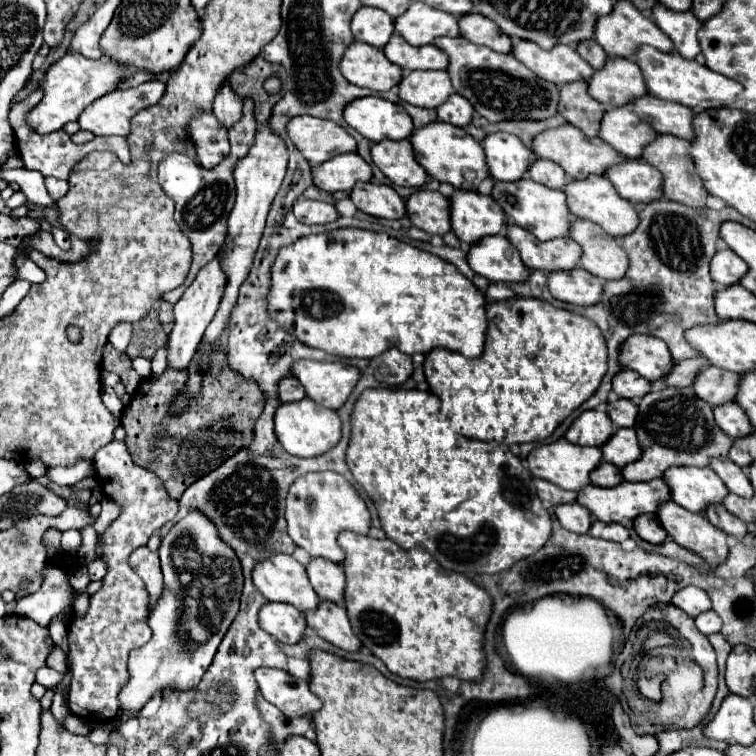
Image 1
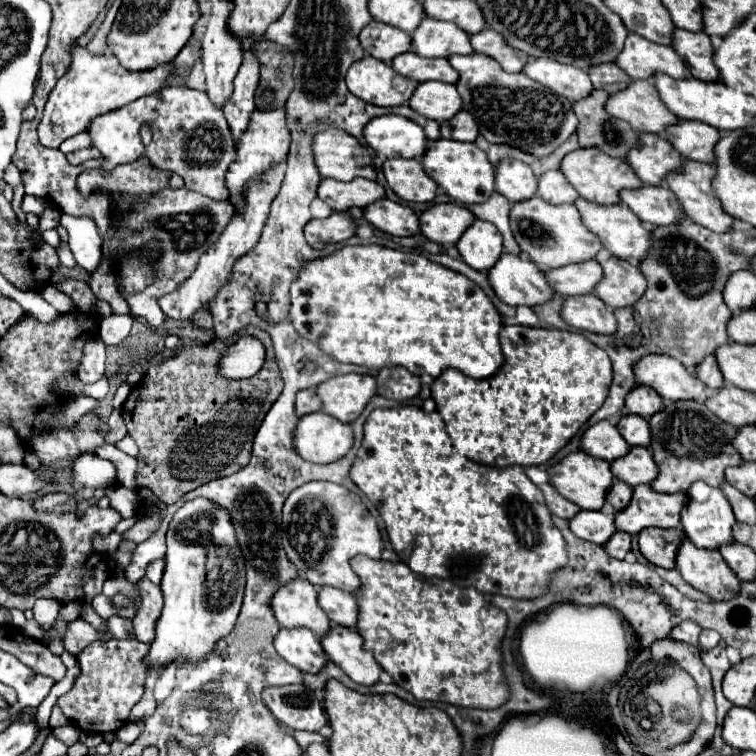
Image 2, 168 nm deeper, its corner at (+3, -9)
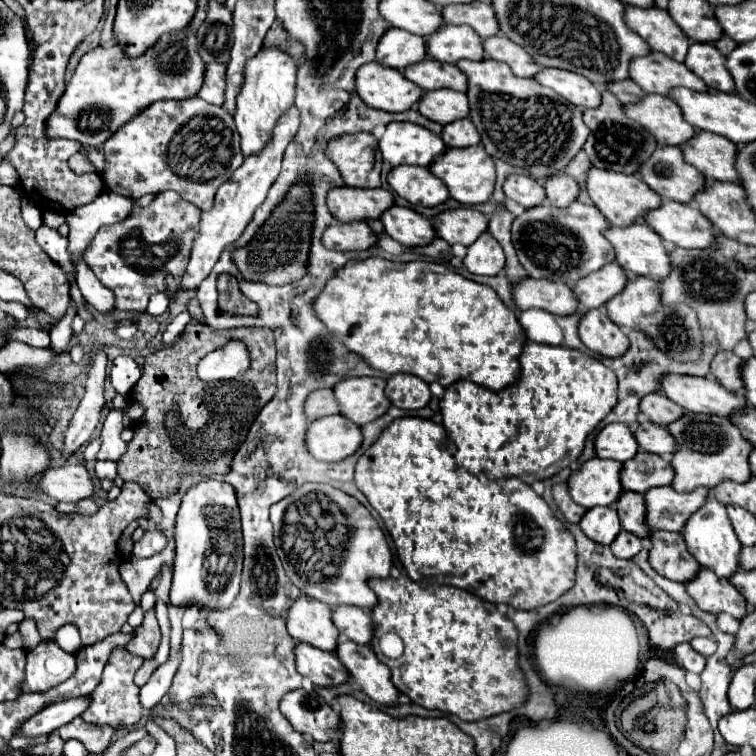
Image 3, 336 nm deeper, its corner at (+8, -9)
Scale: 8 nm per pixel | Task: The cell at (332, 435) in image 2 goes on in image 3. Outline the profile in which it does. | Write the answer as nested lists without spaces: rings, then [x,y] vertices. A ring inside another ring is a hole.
[[[336,414],[324,416],[308,428],[308,450],[314,458],[336,462],[352,456],[362,444],[362,430],[352,420]]]

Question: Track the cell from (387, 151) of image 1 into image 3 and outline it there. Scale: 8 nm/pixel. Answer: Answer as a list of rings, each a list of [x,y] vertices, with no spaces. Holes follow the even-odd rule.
[[[398,166],[388,174],[392,190],[414,206],[438,206],[450,198],[446,184],[428,168]]]

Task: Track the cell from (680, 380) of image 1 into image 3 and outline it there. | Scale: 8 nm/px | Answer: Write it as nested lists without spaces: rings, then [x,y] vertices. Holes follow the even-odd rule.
[[[720,352],[712,362],[712,374],[726,390],[732,390],[732,392],[738,392],[744,388],[740,368],[742,368],[742,358],[738,358],[734,352]]]

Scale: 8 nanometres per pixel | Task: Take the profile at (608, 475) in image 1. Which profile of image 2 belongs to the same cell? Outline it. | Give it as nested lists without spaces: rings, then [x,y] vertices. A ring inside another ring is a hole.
[[[615,480],[613,486],[609,488],[607,496],[605,496],[605,502],[611,504],[615,510],[621,510],[621,508],[625,508],[625,506],[629,504],[629,498],[631,498],[631,494],[633,494],[631,490],[633,490],[633,488],[627,486],[625,482]]]

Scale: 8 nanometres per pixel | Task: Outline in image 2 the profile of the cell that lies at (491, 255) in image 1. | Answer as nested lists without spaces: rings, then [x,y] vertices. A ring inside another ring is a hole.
[[[501,254],[495,266],[487,270],[487,280],[501,302],[509,306],[537,306],[553,296],[553,288],[547,284],[543,272],[527,258],[527,254]]]

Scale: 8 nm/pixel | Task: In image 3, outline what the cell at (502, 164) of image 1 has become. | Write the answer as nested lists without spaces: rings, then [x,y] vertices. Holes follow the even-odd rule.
[[[524,174],[508,176],[508,180],[504,182],[504,194],[506,198],[518,202],[524,208],[540,206],[546,200],[544,186],[540,186],[534,178],[524,176]]]

